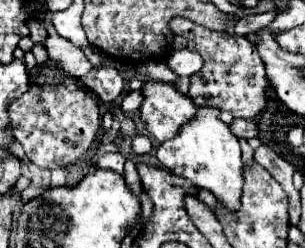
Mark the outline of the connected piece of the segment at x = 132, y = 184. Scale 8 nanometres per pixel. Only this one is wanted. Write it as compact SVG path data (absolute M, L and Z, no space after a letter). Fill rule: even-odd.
M127 159L125 162L124 174L127 185L138 195L138 200L140 201L141 182L136 164L130 159Z

